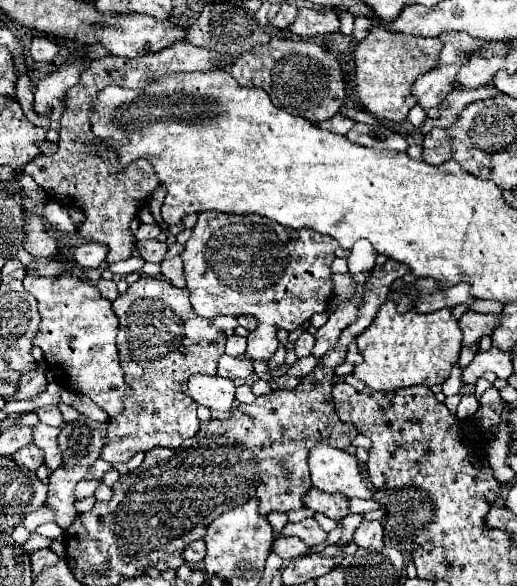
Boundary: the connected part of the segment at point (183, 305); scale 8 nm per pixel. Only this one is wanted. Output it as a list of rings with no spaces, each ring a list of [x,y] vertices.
[[[140,277],[130,289],[120,295],[112,309],[120,321],[116,345],[120,351],[120,365],[128,379],[128,385],[134,389],[134,397],[126,403],[126,409],[120,417],[108,421],[108,437],[102,449],[102,459],[116,463],[128,461],[140,451],[150,451],[154,447],[168,447],[178,449],[178,445],[192,437],[198,431],[200,419],[196,417],[196,401],[188,397],[188,377],[194,373],[216,373],[216,365],[220,355],[224,353],[226,337],[212,325],[212,319],[198,317],[188,301],[188,289],[178,289],[170,281],[160,277]]]

